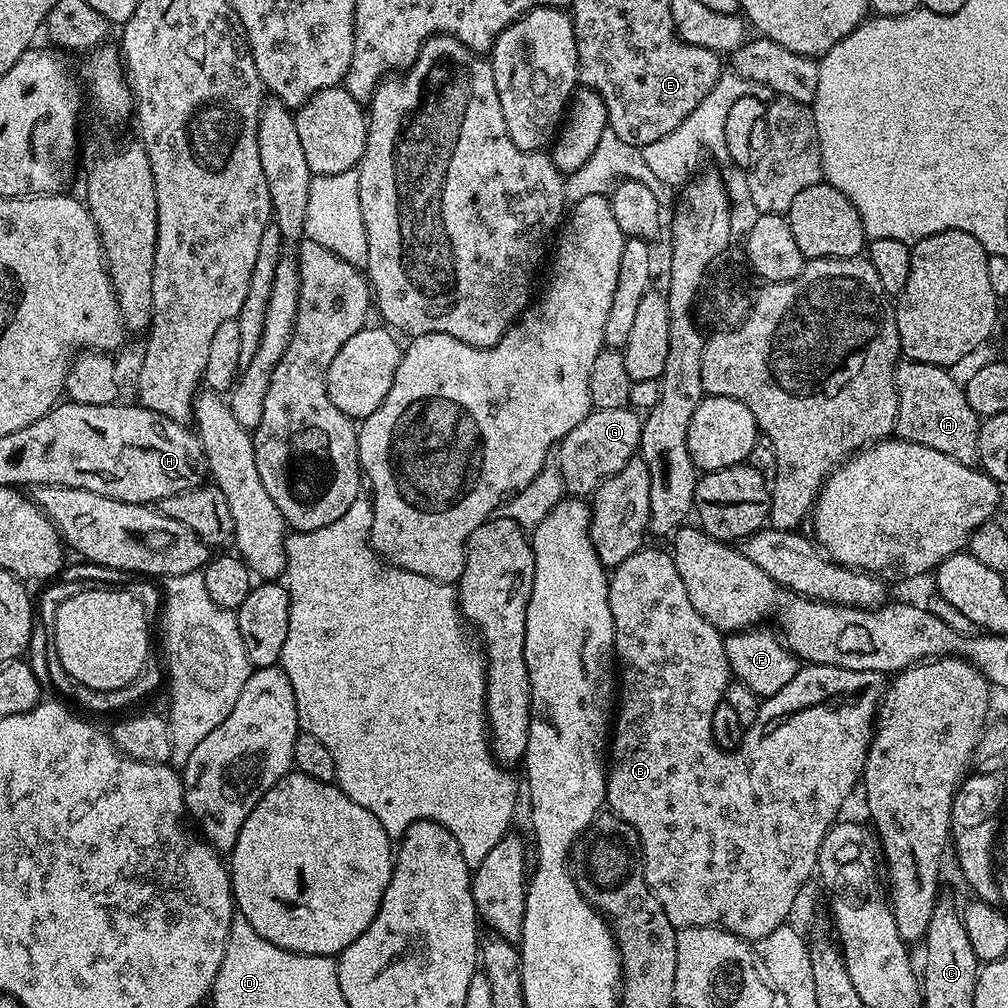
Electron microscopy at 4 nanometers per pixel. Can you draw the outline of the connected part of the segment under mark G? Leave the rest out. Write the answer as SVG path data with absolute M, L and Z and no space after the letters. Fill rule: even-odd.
M631 407L592 411L558 445L558 469L567 491L576 498L588 498L606 478L618 474L626 462L640 451L642 420Z

